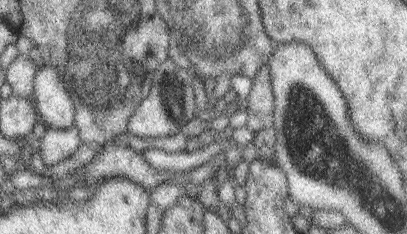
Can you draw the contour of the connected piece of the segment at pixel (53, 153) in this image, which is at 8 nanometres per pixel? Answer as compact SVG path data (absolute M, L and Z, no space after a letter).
M74 126L65 130L46 127L43 136L38 139L41 162L47 169L69 158L81 143L78 130Z

